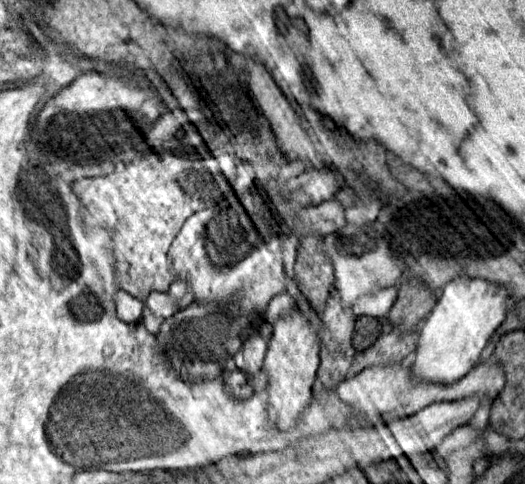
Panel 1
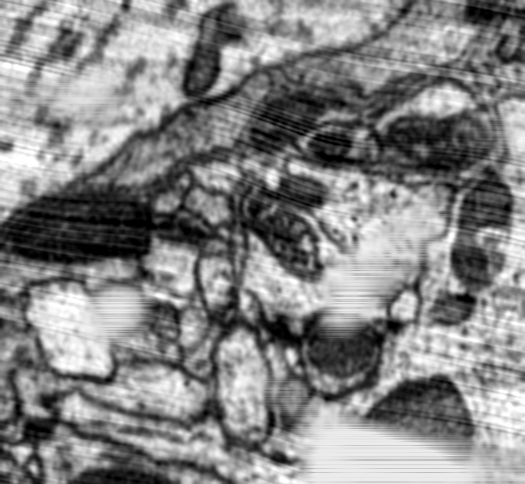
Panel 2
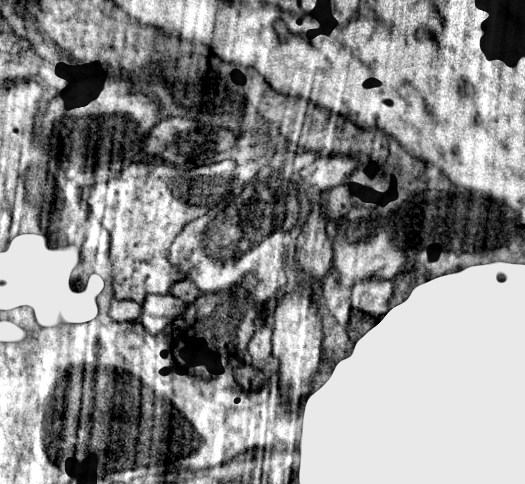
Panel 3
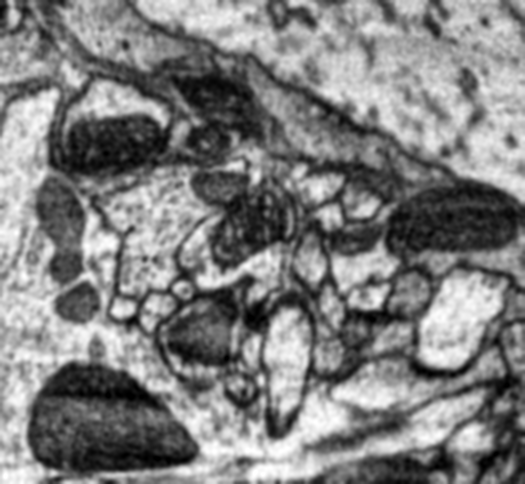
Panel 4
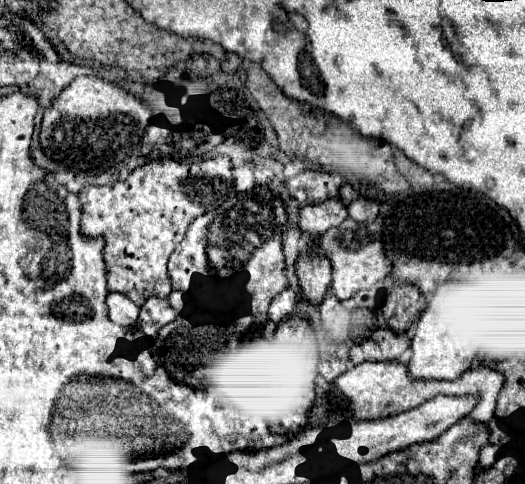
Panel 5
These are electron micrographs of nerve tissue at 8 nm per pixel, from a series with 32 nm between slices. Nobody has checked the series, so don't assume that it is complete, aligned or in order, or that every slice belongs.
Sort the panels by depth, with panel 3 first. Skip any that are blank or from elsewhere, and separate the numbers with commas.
3, 4, 1, 5, 2

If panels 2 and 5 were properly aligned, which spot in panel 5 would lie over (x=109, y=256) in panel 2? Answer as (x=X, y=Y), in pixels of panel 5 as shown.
(x=413, y=261)

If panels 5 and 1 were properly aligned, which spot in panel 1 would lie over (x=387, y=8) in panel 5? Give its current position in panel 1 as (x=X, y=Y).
(x=385, y=15)

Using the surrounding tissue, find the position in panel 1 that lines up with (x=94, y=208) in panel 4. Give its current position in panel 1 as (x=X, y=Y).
(x=75, y=192)

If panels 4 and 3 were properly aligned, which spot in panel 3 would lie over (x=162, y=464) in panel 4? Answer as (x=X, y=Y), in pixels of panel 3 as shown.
(x=170, y=460)

